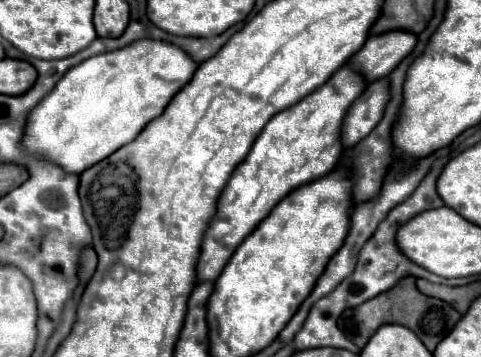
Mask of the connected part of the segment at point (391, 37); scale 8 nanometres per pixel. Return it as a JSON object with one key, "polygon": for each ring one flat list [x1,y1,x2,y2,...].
{"polygon":[[387,31,385,35,371,35,361,51,349,61,367,83,389,75,417,45,417,35,409,31]]}

